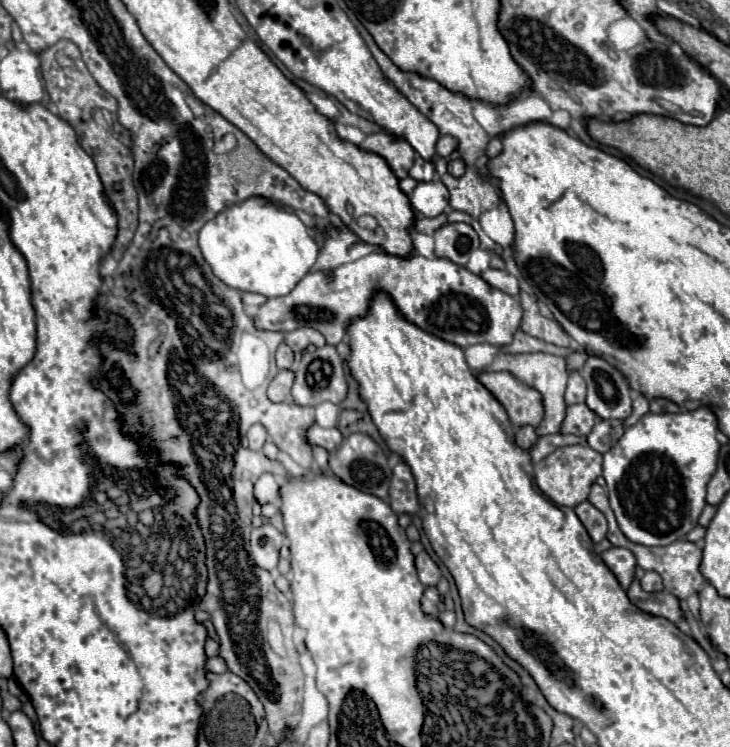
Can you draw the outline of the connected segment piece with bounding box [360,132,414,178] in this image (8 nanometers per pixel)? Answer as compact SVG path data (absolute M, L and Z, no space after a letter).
M388 132L366 136L360 148L386 158L386 162L390 164L390 168L398 178L406 178L414 164L414 148L410 148L406 140L398 140L398 136L390 136Z

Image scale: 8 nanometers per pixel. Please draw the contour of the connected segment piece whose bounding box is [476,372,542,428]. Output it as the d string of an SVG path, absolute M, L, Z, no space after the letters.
M482 372L476 378L504 406L510 422L516 428L524 424L530 424L530 426L540 424L542 398L534 388L522 384L508 372Z

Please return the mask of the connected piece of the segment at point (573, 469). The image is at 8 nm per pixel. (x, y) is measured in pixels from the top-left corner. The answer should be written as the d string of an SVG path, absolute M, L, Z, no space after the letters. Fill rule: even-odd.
M564 446L554 450L550 456L546 456L542 462L534 466L536 484L538 488L558 506L578 506L588 498L590 486L596 482L596 478L602 474L602 454L594 452L588 446Z

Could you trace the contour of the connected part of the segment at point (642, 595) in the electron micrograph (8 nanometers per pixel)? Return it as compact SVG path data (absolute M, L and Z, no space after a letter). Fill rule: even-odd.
M638 578L632 580L626 594L628 594L628 598L630 598L630 602L634 606L638 606L640 610L644 610L644 612L648 612L652 616L664 616L664 618L668 618L672 622L682 618L676 596L672 596L668 592L652 592L652 594L644 592L640 588L640 584L638 584Z

